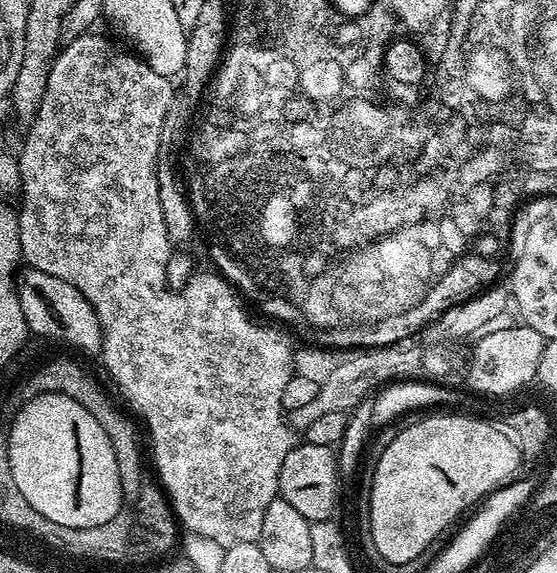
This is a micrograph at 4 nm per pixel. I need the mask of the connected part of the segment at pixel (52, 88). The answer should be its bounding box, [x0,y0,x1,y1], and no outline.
[18,33,298,548]

